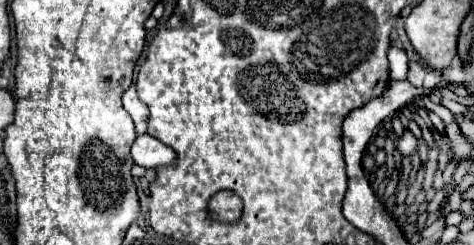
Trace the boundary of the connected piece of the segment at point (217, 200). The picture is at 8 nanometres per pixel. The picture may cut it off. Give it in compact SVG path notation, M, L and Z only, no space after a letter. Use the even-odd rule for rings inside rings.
M218 191L210 199L210 215L222 223L234 223L242 215L242 199L234 191Z

